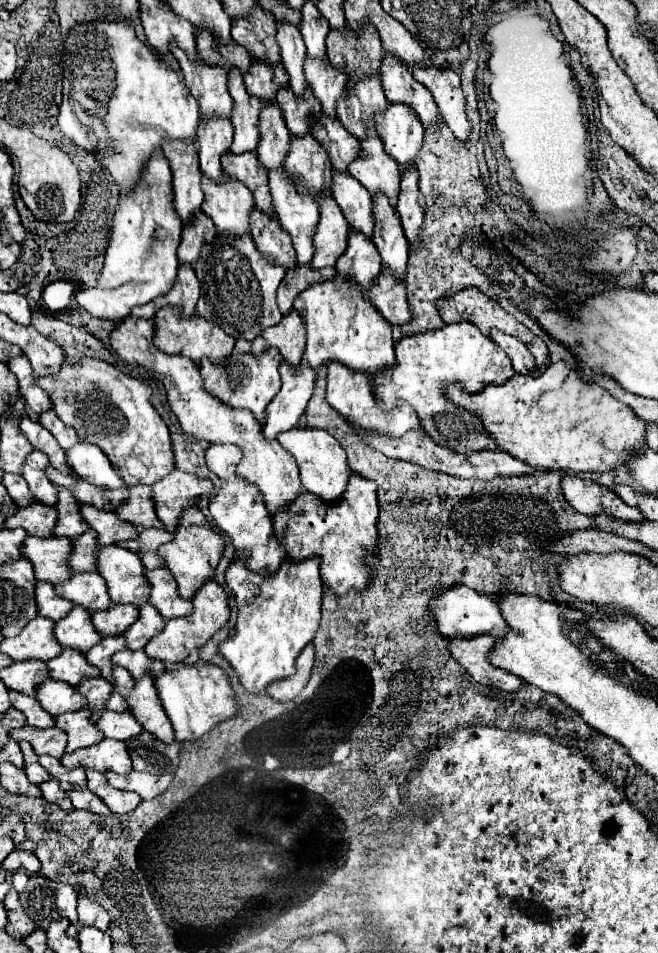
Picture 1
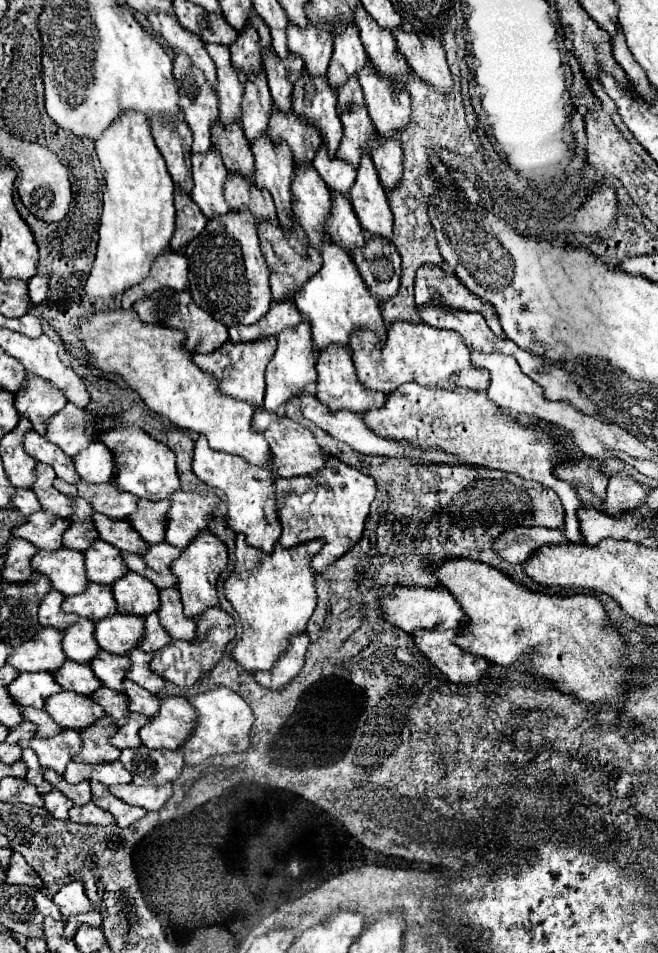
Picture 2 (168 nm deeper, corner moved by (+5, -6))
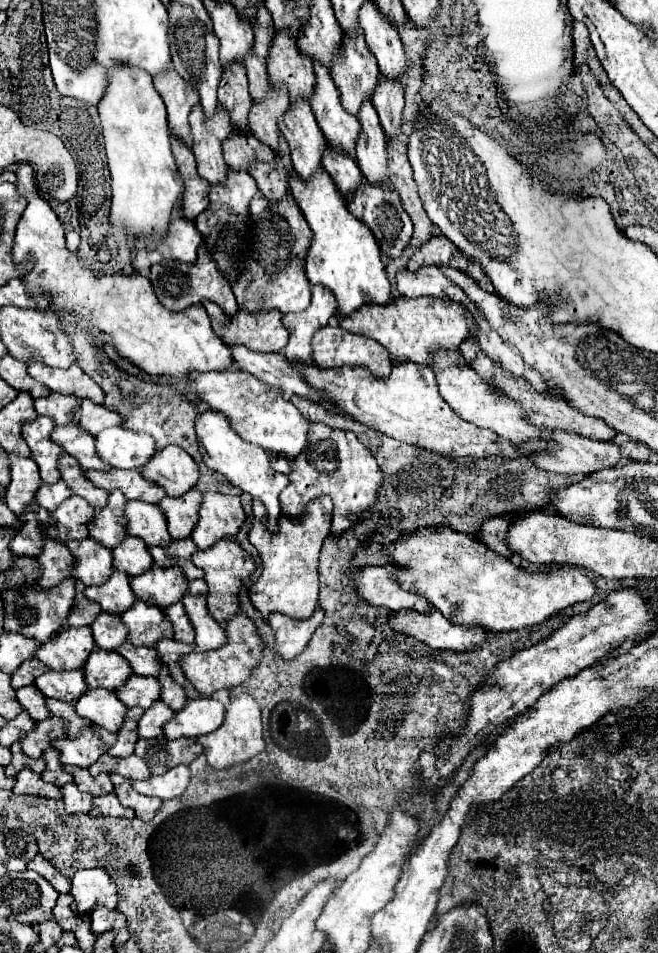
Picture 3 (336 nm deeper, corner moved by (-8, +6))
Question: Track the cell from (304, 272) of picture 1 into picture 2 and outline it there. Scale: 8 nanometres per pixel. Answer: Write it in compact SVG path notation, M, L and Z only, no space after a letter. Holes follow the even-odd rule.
M292 220L292 228L284 230L278 222L258 222L258 236L262 244L262 252L266 256L266 262L272 270L270 284L272 284L272 298L274 302L286 302L292 300L296 288L302 288L320 268L322 258L320 252L312 250L308 246L308 240L304 240L304 232L298 228L298 224Z

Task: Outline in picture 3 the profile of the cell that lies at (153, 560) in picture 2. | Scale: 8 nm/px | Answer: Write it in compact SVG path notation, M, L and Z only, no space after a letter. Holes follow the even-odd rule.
M181 538L181 540L173 540L167 548L149 548L153 560L157 566L161 568L169 568L169 566L181 566L185 576L189 580L197 580L203 578L205 574L191 562L193 552L197 552L197 546L193 544L191 538Z

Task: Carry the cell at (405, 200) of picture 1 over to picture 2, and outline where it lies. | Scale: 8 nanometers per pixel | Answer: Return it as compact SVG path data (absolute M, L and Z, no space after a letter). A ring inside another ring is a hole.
M378 138L378 140L374 140L374 144L372 144L372 162L378 170L380 182L382 182L386 192L392 192L392 188L400 186L404 154L402 154L400 142L396 138L390 138L390 140Z

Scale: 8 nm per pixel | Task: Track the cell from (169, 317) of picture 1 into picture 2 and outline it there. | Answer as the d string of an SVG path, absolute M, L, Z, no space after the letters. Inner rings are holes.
M162 288L158 290L156 294L152 294L150 298L146 300L140 300L134 304L134 310L138 312L140 320L144 322L154 322L154 324L160 324L160 326L168 326L168 328L174 328L174 330L180 330L186 334L186 342L184 342L184 348L190 352L190 354L210 354L210 352L216 352L218 348L222 348L228 340L228 330L226 326L222 326L220 322L216 322L208 312L200 310L190 292L172 292L168 288Z

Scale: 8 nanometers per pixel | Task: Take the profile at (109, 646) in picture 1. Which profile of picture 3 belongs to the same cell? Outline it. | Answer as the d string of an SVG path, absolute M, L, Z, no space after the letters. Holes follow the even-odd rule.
M125 642L121 648L117 648L117 652L129 660L137 676L157 676L161 670L161 658L157 656L155 648L137 648Z

